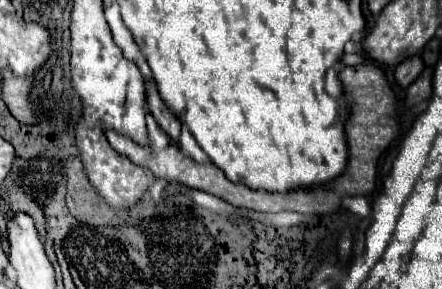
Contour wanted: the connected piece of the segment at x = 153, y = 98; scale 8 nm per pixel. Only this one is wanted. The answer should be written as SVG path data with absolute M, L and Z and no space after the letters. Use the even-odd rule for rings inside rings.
M147 83L147 103L149 103L149 111L155 117L157 125L171 137L171 141L177 143L179 135L181 135L181 123L177 121L177 117L161 101L155 83Z

